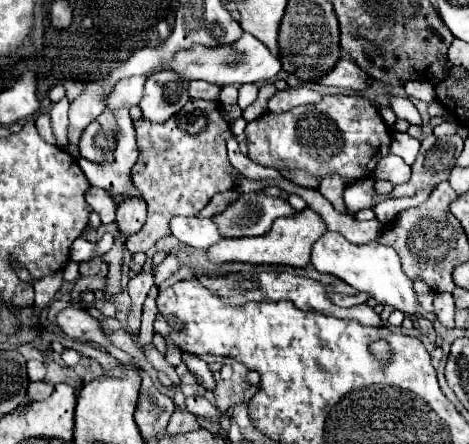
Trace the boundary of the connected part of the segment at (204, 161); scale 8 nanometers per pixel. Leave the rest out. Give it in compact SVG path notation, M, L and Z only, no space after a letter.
M191 98L177 112L177 116L181 120L189 120L187 124L193 130L187 130L187 128L185 130L155 130L155 140L159 146L149 146L149 122L143 118L135 122L139 158L131 170L131 178L133 178L133 186L139 190L139 194L147 202L149 212L147 212L147 220L143 228L135 234L135 238L127 238L125 246L131 254L147 250L149 238L143 232L161 232L161 238L169 236L171 218L197 216L209 204L213 194L231 190L235 186L235 178L239 176L239 172L227 160L225 144L233 136L233 132L231 132L229 122L223 118L217 102Z

